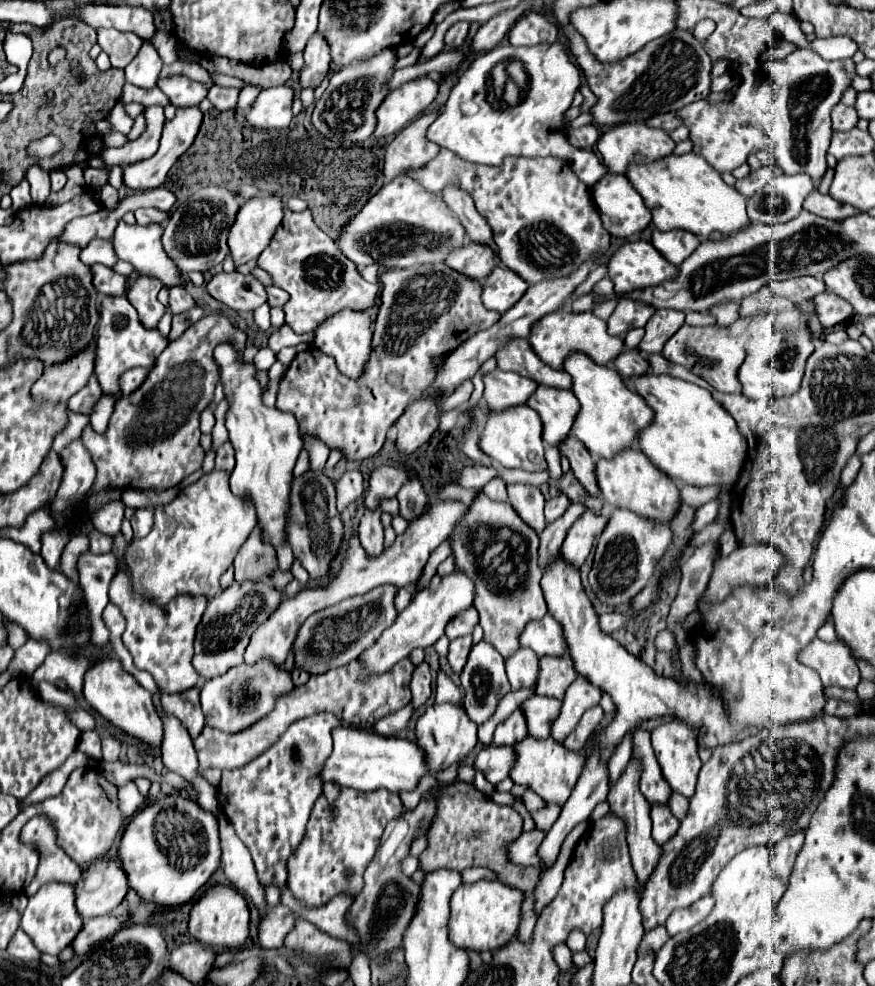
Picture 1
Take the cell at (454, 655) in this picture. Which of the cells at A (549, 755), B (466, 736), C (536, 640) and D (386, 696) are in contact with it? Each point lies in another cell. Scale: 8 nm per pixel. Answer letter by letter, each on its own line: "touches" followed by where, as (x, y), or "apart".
A: apart
B: apart
C: apart
D: apart

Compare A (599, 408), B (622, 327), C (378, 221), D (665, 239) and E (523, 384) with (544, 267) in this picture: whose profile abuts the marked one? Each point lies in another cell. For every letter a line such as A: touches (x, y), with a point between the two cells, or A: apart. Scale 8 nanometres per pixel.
A: apart
B: apart
C: touches (422, 185)
D: apart
E: apart

